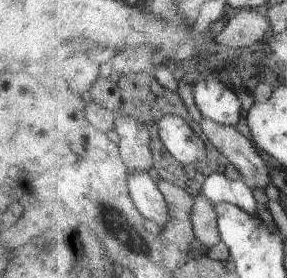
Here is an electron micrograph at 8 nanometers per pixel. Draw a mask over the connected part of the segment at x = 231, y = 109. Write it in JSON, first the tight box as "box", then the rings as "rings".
{"box":[194,75,241,126],"rings":[[[209,75],[194,86],[194,98],[202,116],[221,124],[239,126],[241,100],[233,86],[225,85],[217,76]]]}

